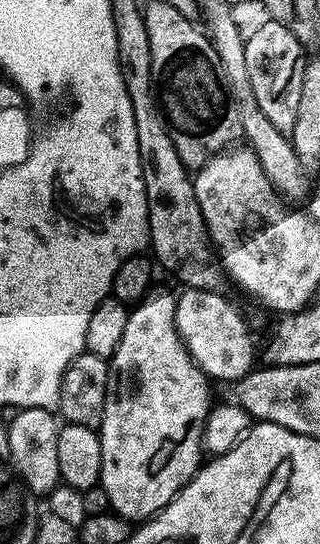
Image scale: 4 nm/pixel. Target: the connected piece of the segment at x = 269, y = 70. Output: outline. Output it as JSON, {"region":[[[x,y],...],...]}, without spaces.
{"region":[[[266,20],[245,39],[244,61],[252,92],[268,121],[283,132],[290,132],[296,124],[296,108],[300,99],[304,47],[295,31],[278,20]]]}

